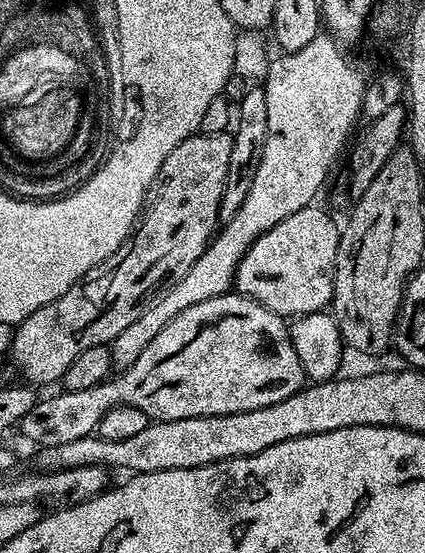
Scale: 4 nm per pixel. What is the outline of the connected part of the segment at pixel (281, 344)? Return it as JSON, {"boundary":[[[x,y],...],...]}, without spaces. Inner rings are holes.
{"boundary":[[[228,292],[218,294],[209,300],[201,300],[201,304],[193,304],[193,308],[185,308],[177,315],[169,324],[165,324],[165,328],[161,328],[161,332],[157,332],[157,336],[153,336],[153,340],[149,340],[149,344],[145,348],[145,352],[141,352],[141,356],[137,356],[137,360],[133,360],[133,364],[120,369],[118,372],[112,373],[107,381],[97,384],[93,388],[85,388],[85,392],[73,392],[72,390],[63,390],[55,394],[52,398],[36,401],[31,411],[24,416],[19,422],[18,433],[23,433],[31,442],[36,442],[36,447],[56,446],[57,444],[69,444],[69,440],[81,440],[82,438],[92,437],[99,429],[99,421],[105,416],[107,410],[112,410],[114,406],[132,406],[133,408],[141,408],[141,412],[145,412],[145,416],[152,422],[168,422],[169,420],[181,420],[182,418],[192,418],[193,416],[213,416],[214,414],[232,414],[233,412],[249,412],[253,408],[265,408],[277,404],[281,400],[285,400],[289,396],[293,396],[297,391],[302,390],[305,385],[305,375],[301,368],[301,360],[297,360],[297,352],[291,343],[291,332],[288,323],[284,321],[280,315],[273,313],[269,308],[265,308],[260,302],[254,302],[245,294],[238,292]]]}

